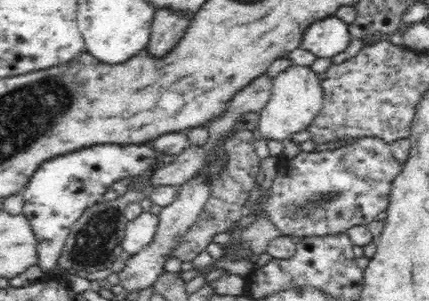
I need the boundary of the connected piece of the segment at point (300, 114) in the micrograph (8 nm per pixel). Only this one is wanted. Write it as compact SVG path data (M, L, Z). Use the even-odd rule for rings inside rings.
M291 65L273 78L272 94L261 109L258 126L260 134L268 139L281 143L289 141L297 132L303 132L323 108L324 95L318 74L309 66Z

